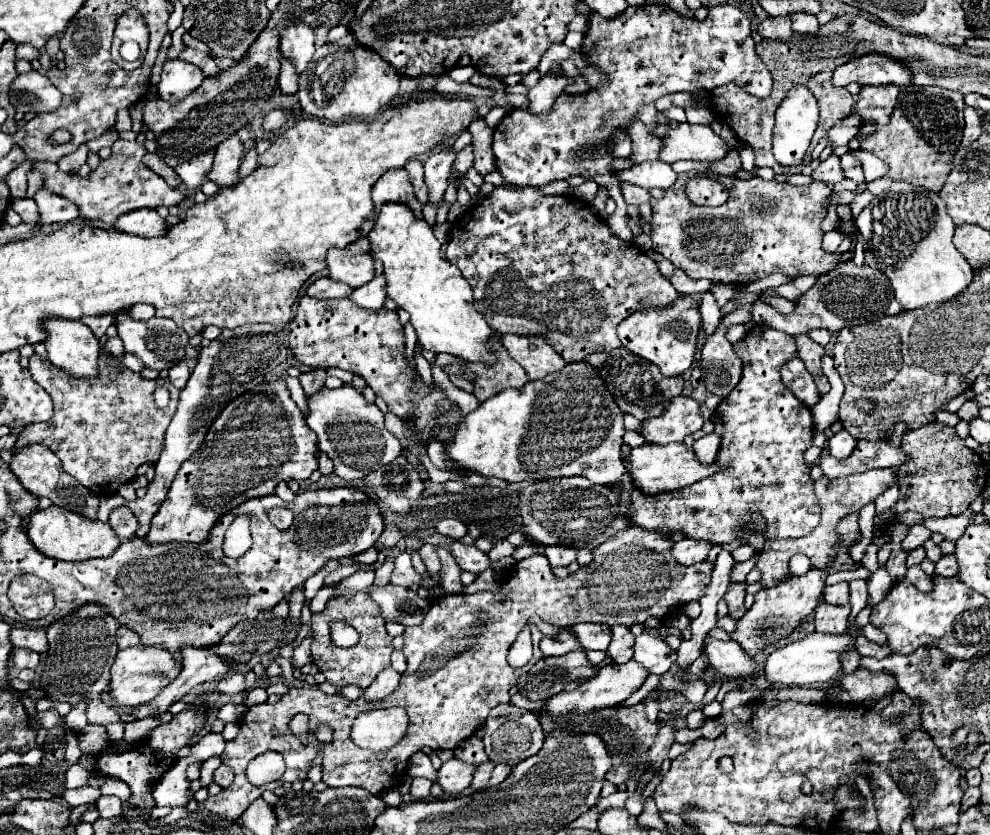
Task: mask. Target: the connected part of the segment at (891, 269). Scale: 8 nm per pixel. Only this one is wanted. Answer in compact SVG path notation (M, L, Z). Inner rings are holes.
M904 181L892 183L890 193L876 195L866 209L858 215L856 227L864 239L864 259L870 267L882 269L882 273L890 279L896 301L902 305L904 311L918 309L928 303L940 303L956 297L972 283L972 267L970 263L958 253L952 243L954 235L954 221L946 213L946 205L938 193L920 189L918 185L908 185Z

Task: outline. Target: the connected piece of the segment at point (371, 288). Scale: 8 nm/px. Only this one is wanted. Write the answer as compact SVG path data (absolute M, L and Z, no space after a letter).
M384 275L374 277L370 283L358 287L350 299L354 303L358 303L364 309L380 309L384 305L384 297L386 297L386 281Z

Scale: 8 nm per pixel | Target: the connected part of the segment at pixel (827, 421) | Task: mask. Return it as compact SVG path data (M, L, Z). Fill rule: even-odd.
M824 357L822 359L822 367L824 367L824 375L828 377L832 389L822 397L822 401L818 405L812 407L816 431L824 431L834 421L838 421L838 407L840 407L840 401L842 401L842 395L844 395L844 383L842 383L840 375L836 373L832 359Z

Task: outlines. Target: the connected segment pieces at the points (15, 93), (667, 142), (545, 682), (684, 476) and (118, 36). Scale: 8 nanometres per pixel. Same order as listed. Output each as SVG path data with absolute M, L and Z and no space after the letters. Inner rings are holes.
M38 71L18 75L10 85L10 103L16 111L46 113L54 111L62 101L62 93L50 83L50 79Z
M676 123L670 125L662 137L660 161L676 163L680 159L696 161L720 161L728 151L728 145L708 125Z
M574 649L562 657L546 657L538 661L532 671L518 681L518 691L532 701L542 701L560 693L566 681L586 681L596 673L598 669L586 659L586 651Z
M680 443L680 445L642 445L630 451L628 461L624 461L626 469L632 473L634 477L634 485L638 489L642 489L646 495L656 495L662 491L674 491L674 489L682 489L688 487L712 473L718 473L720 469L724 469L720 463L712 463L712 465L700 465L700 461L696 461L694 449Z
M128 9L126 13L122 13L118 17L118 23L116 23L116 31L114 31L114 43L112 43L112 59L116 65L120 65L122 69L126 71L132 71L132 69L138 69L144 61L144 53L148 49L148 27L144 23L144 19L140 17L140 13L136 9ZM124 41L136 41L140 45L140 57L138 61L134 63L128 63L120 57L118 49Z

